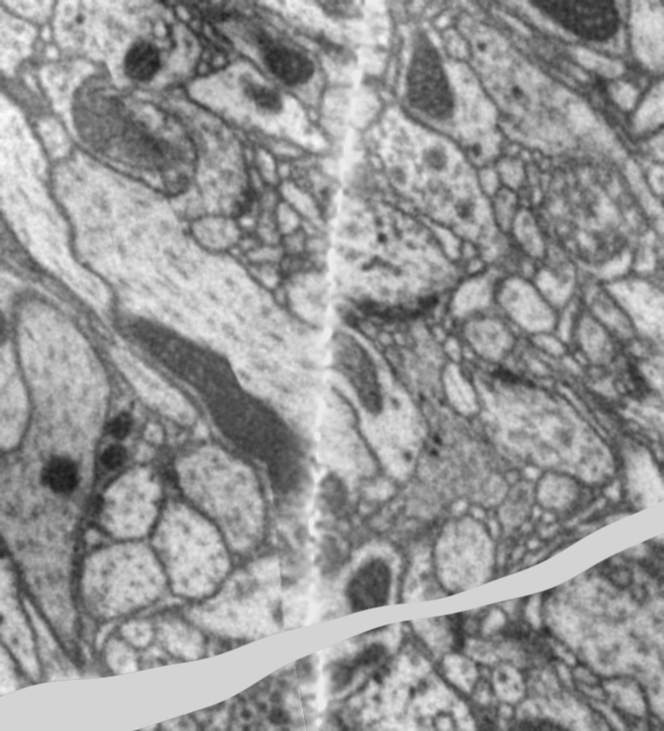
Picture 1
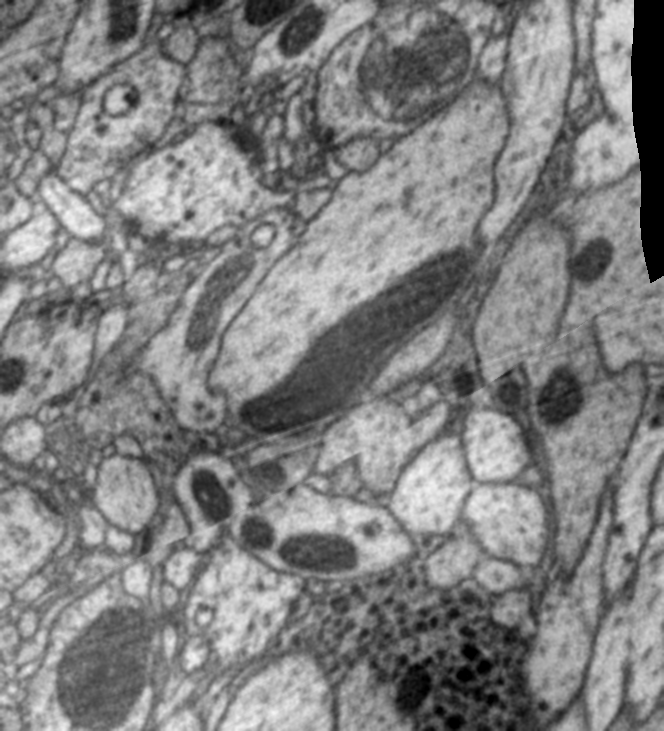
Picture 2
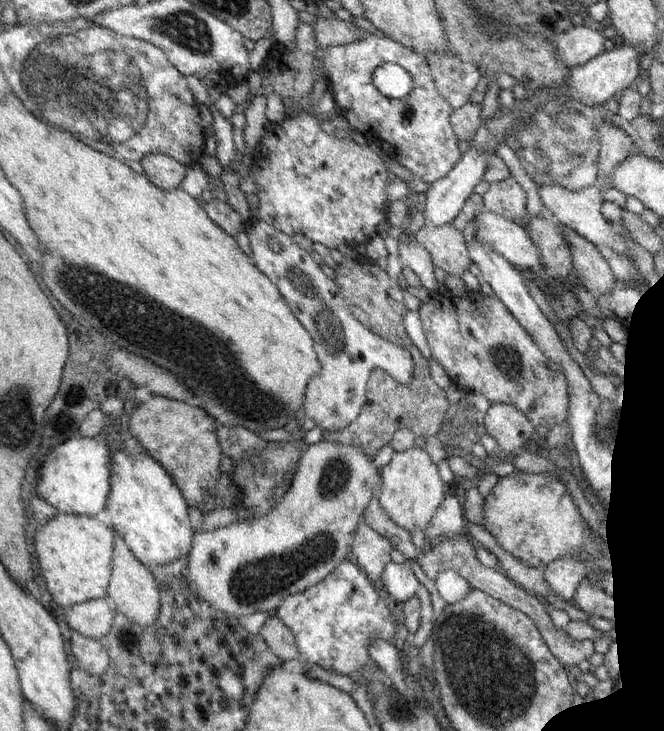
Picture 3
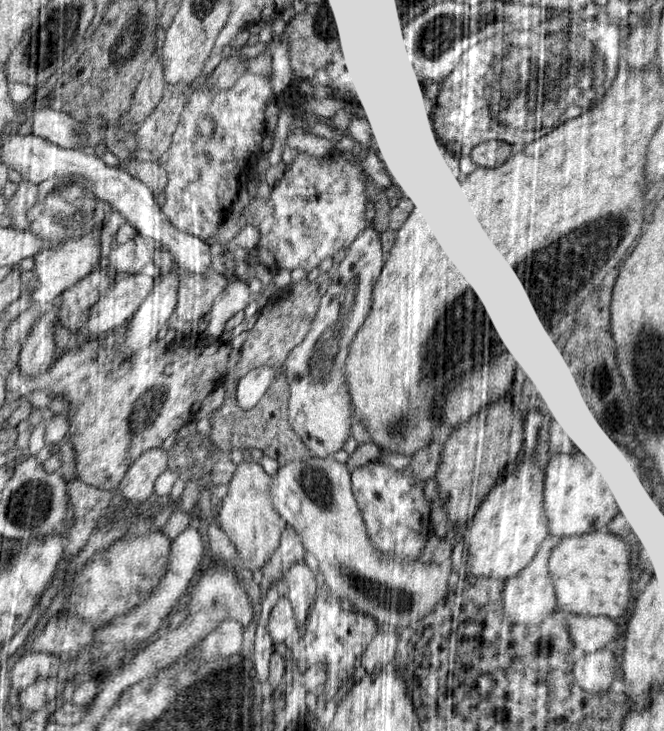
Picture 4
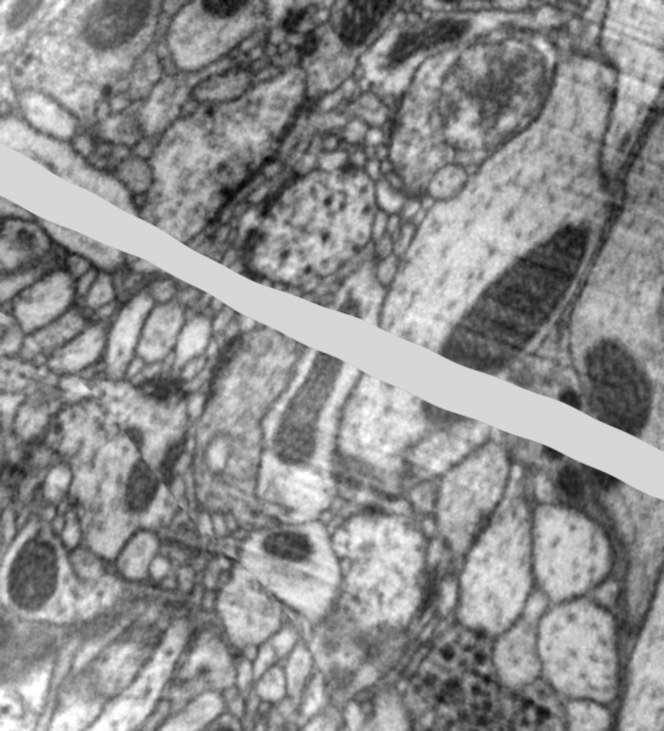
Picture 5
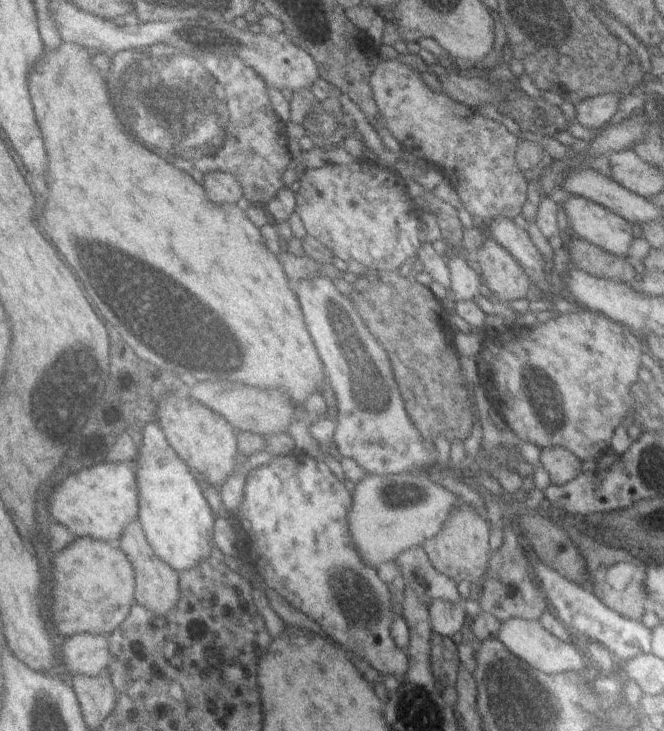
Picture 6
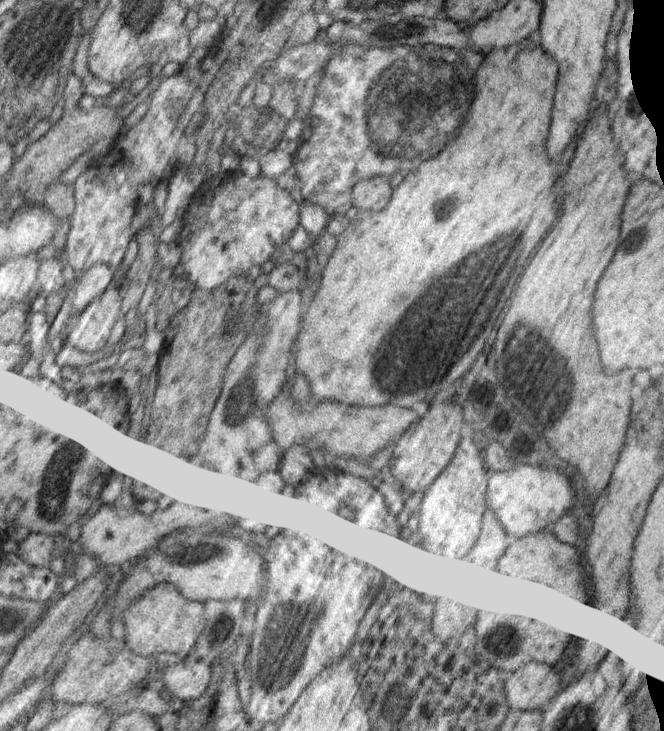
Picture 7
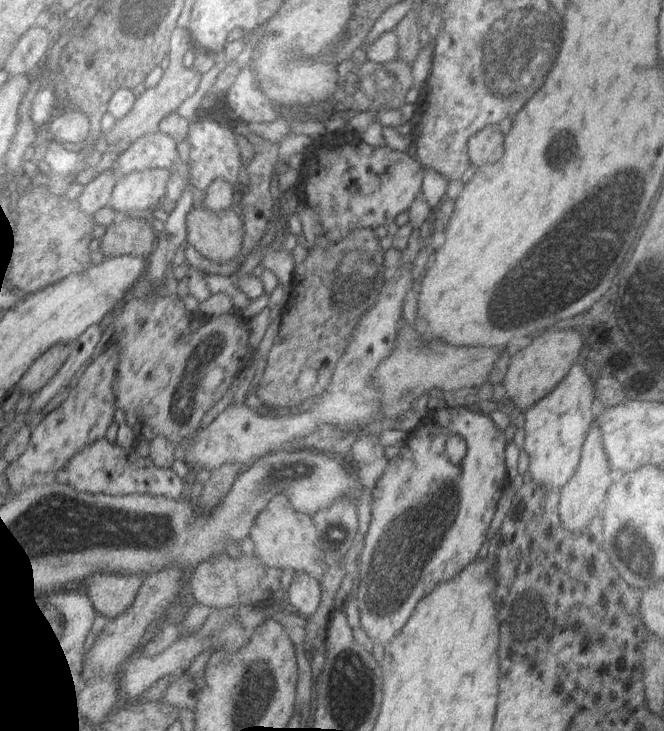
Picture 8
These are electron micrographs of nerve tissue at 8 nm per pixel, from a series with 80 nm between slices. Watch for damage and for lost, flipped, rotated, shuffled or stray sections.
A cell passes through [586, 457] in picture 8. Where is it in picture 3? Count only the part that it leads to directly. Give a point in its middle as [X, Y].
[133, 591]

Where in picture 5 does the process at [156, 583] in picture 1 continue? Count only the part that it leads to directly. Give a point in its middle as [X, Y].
[578, 646]

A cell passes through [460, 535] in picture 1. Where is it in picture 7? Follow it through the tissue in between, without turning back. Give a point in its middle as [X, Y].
[164, 624]

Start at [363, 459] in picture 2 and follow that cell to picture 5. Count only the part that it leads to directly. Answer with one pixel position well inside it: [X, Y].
[466, 495]

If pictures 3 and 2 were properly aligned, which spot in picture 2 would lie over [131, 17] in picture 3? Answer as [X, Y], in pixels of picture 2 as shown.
[362, 3]

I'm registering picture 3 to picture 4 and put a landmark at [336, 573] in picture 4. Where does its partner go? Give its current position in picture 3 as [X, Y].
[328, 548]

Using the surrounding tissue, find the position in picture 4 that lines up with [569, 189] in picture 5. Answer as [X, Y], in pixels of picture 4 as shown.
[622, 170]

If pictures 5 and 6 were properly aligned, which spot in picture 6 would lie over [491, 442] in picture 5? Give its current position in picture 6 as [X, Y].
[182, 403]

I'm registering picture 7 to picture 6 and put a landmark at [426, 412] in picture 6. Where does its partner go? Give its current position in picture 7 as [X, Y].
[188, 435]

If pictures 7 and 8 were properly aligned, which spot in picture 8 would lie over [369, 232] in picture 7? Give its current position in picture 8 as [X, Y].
[485, 188]

